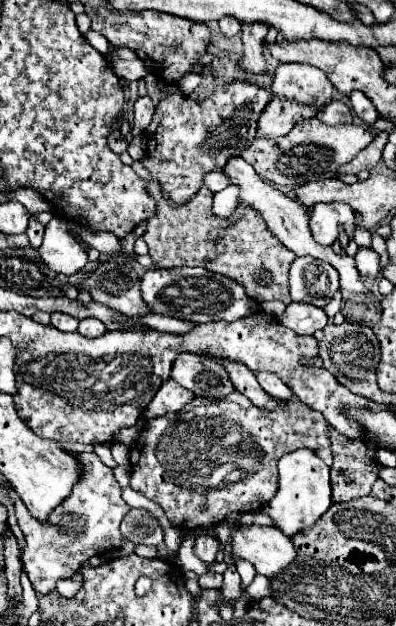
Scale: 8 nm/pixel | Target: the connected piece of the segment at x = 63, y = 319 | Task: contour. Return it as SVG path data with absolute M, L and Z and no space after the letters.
M52 313L52 321L50 323L60 331L74 331L78 327L78 319L70 317L66 313Z

